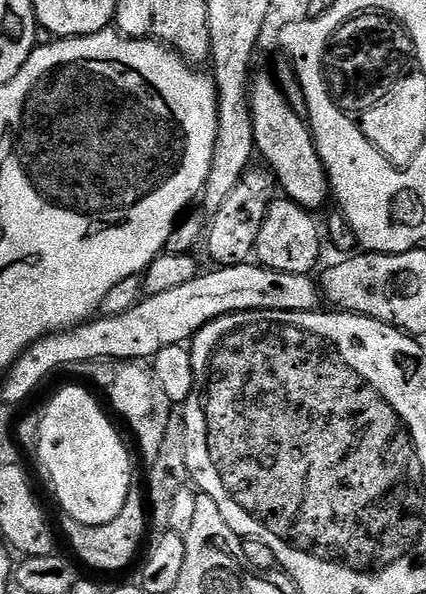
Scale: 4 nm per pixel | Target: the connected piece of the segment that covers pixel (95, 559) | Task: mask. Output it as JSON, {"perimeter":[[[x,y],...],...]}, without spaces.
{"perimeter":[[[134,486],[127,494],[127,502],[123,502],[123,510],[119,510],[119,514],[115,514],[115,518],[111,518],[111,522],[107,522],[103,526],[87,526],[83,522],[75,522],[75,518],[67,515],[62,515],[60,519],[60,531],[63,536],[63,531],[65,531],[65,536],[69,539],[70,546],[73,547],[74,554],[72,553],[72,555],[78,561],[81,559],[87,567],[94,568],[97,572],[121,572],[136,558],[137,551],[139,551],[139,556],[146,543],[147,496],[142,489],[140,492],[140,487]]]}

